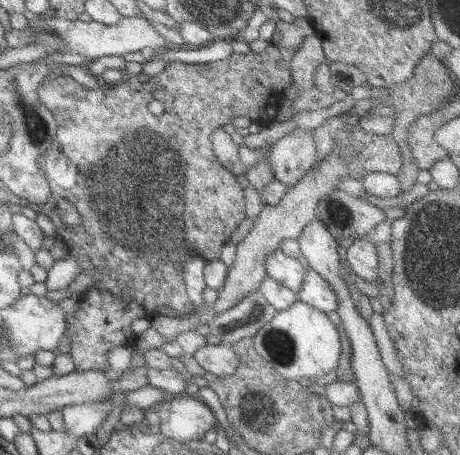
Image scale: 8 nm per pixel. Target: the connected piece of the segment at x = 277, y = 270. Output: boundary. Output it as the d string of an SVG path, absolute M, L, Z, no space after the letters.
M279 249L269 255L265 261L267 277L277 280L279 284L296 293L301 290L305 270L306 268L302 266L299 260L289 258Z

